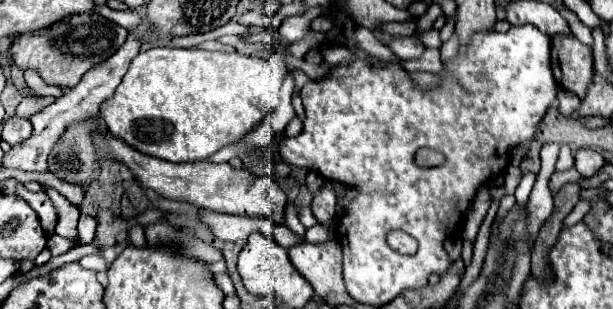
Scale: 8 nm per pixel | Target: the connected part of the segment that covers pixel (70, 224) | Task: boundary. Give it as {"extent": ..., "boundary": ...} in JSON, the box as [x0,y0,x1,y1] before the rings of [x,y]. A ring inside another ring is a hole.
{"extent":[42,184,78,242],"boundary":[[[42,184],[44,192],[50,196],[56,210],[58,210],[58,234],[62,238],[68,238],[72,242],[78,242],[78,230],[76,230],[76,224],[78,224],[78,208],[74,208],[64,196],[62,196],[54,188]],[[62,230],[62,232],[60,232]]]}

